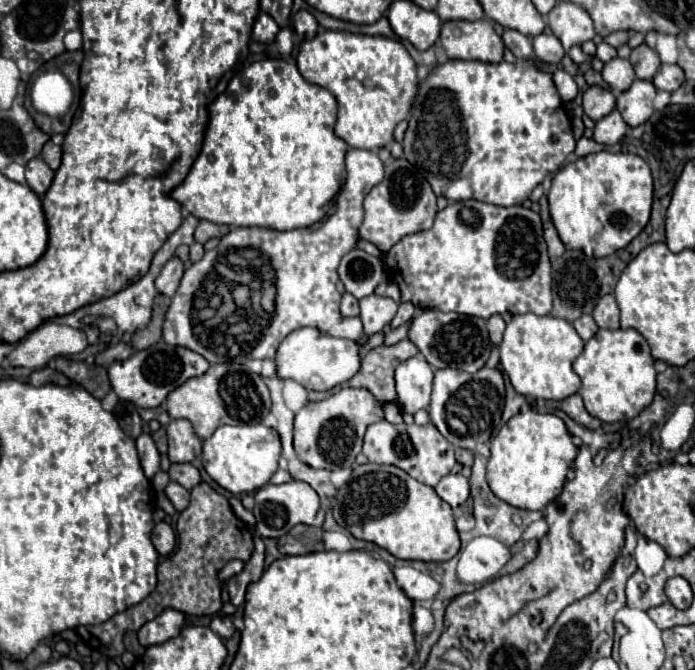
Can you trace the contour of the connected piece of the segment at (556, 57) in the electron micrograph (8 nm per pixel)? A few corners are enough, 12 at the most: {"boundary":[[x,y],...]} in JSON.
{"boundary":[[535,36],[535,56],[559,64],[565,56],[559,38]]}

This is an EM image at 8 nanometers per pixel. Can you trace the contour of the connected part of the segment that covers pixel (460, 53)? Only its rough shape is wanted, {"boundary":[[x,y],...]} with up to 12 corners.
{"boundary":[[453,20],[441,28],[447,58],[501,62],[495,24]]}

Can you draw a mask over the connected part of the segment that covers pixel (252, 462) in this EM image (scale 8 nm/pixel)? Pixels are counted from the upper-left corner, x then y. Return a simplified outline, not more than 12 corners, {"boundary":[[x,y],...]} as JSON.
{"boundary":[[263,424],[219,426],[205,472],[251,494],[277,472],[281,440]]}

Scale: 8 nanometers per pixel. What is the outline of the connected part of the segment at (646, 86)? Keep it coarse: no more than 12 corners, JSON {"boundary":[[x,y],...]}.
{"boundary":[[635,80],[617,96],[617,110],[635,128],[653,114],[657,88]]}

